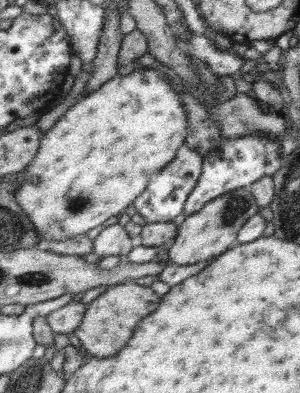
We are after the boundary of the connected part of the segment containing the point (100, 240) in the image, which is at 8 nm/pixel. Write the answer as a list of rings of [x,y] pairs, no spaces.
[[[119,224],[104,226],[93,240],[93,253],[102,258],[118,256],[126,260],[126,256],[136,247],[135,242],[125,232],[125,227]]]

